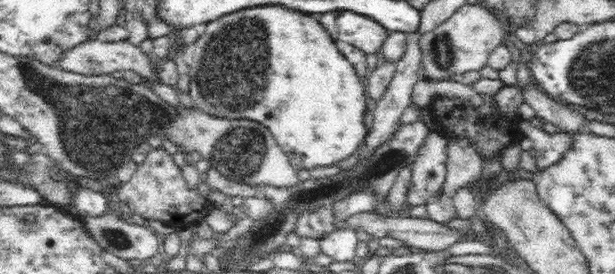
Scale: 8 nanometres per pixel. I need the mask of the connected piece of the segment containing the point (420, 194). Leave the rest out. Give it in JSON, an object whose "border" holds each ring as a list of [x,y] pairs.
{"border":[[[432,131],[428,136],[427,148],[420,154],[412,170],[412,182],[406,192],[406,205],[415,211],[417,206],[428,207],[434,198],[443,196],[446,187],[448,153],[446,134]]]}

